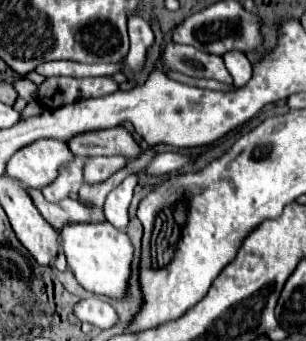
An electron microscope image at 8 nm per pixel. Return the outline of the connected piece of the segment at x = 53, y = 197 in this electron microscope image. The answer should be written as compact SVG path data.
M74 155L72 163L64 163L64 167L60 167L60 175L48 187L42 189L48 201L58 203L80 189L80 185L84 183L84 159L86 157Z

